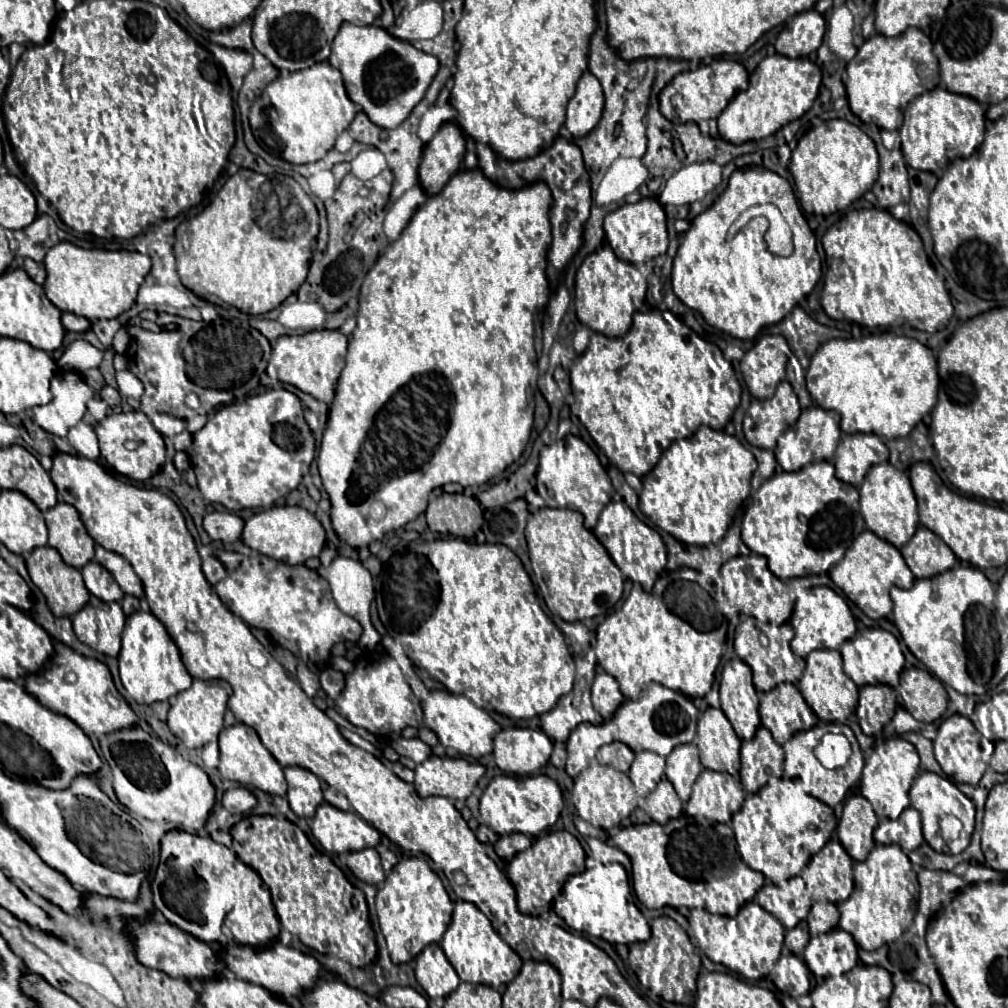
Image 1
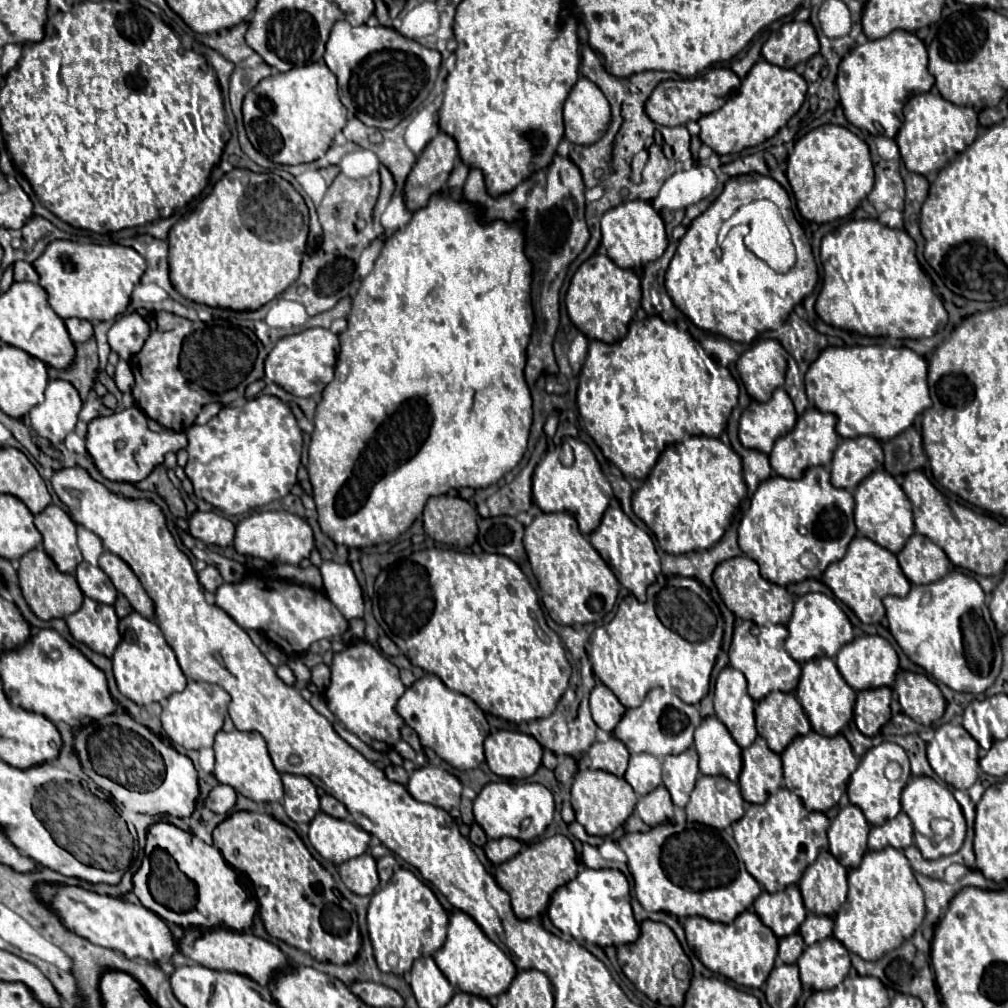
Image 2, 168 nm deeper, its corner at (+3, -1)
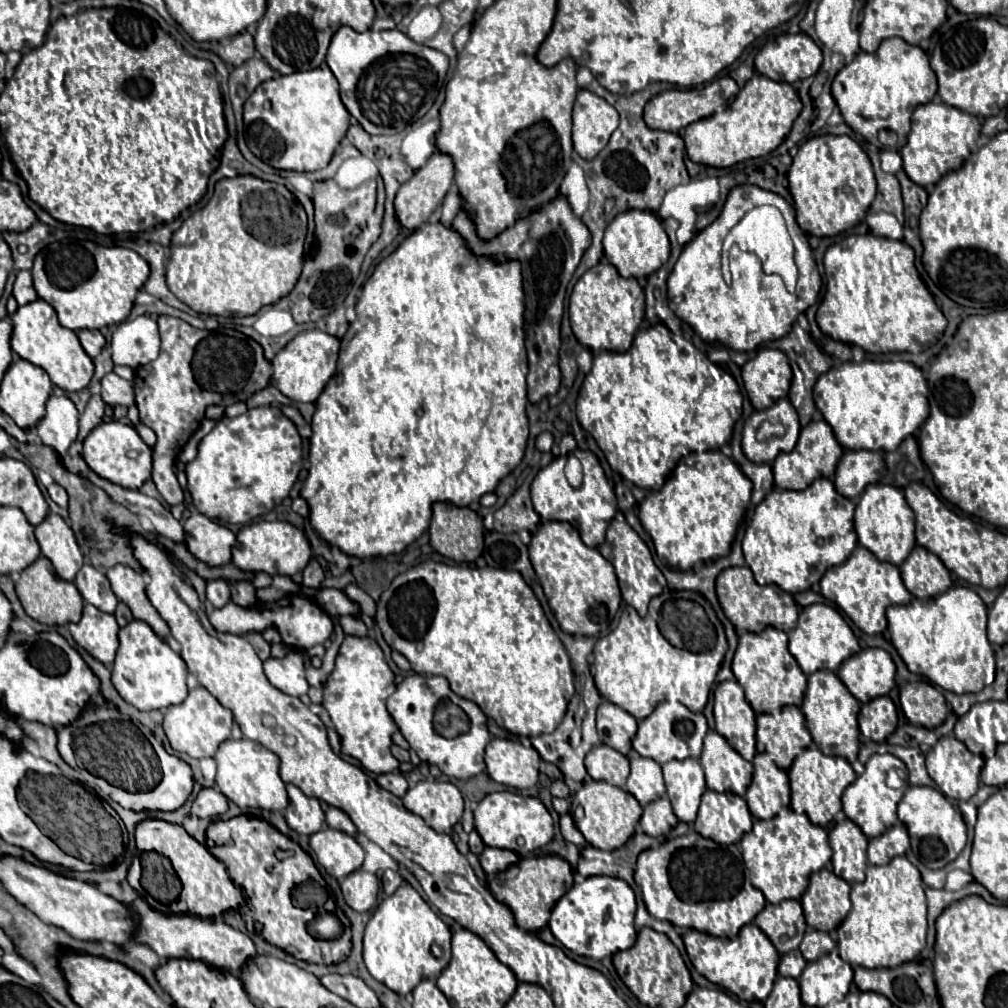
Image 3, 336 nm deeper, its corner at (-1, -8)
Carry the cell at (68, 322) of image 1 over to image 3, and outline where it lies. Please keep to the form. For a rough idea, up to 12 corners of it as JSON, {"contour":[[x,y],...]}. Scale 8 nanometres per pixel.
{"contour":[[79,331],[77,337],[89,357],[105,347],[99,331]]}

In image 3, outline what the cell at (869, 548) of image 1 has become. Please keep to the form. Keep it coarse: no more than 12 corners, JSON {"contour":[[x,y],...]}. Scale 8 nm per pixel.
{"contour":[[855,547],[819,585],[867,635],[905,605],[899,569]]}

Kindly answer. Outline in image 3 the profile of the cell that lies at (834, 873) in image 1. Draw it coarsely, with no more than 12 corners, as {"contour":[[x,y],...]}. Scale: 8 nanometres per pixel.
{"contour":[[813,873],[801,899],[807,925],[833,933],[851,909],[849,883]]}

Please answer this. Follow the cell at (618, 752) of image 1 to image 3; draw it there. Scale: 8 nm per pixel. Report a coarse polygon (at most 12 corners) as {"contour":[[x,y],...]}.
{"contour":[[609,745],[593,747],[585,767],[593,779],[623,787],[629,759]]}

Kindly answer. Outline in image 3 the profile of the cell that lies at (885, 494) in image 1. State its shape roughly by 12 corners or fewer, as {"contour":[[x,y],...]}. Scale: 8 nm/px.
{"contour":[[869,485],[853,523],[859,545],[899,567],[915,515],[893,485]]}

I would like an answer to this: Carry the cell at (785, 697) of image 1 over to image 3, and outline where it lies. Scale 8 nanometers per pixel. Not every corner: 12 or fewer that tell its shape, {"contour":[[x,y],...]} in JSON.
{"contour":[[799,707],[755,716],[757,753],[783,771],[813,743]]}

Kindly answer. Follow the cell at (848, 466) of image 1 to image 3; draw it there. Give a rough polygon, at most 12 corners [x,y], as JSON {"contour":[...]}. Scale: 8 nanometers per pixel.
{"contour":[[845,451],[835,487],[847,499],[885,471],[877,451]]}

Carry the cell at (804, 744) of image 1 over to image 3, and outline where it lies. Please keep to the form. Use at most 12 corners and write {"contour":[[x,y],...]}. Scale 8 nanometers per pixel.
{"contour":[[807,747],[787,775],[791,807],[819,827],[857,777],[843,757]]}

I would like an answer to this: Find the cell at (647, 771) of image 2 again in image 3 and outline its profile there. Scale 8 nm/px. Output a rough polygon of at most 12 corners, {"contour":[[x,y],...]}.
{"contour":[[631,751],[625,783],[643,807],[669,799],[657,761]]}

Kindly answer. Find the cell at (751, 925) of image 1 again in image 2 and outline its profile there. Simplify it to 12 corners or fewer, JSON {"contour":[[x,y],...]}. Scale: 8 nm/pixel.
{"contour":[[753,910],[731,924],[689,916],[689,946],[713,972],[761,988],[777,938]]}

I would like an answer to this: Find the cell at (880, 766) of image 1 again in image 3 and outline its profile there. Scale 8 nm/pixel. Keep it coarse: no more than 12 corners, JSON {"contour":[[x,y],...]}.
{"contour":[[873,755],[843,793],[843,813],[871,839],[897,825],[901,759]]}

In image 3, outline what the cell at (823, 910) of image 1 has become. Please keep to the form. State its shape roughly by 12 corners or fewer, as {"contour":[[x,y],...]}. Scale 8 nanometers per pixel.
{"contour":[[805,931],[799,949],[813,963],[835,949],[829,933]]}

